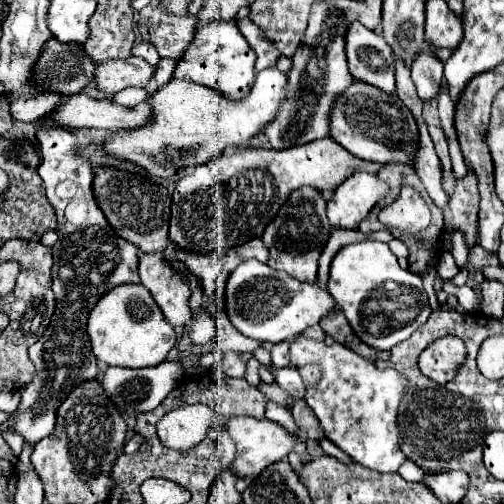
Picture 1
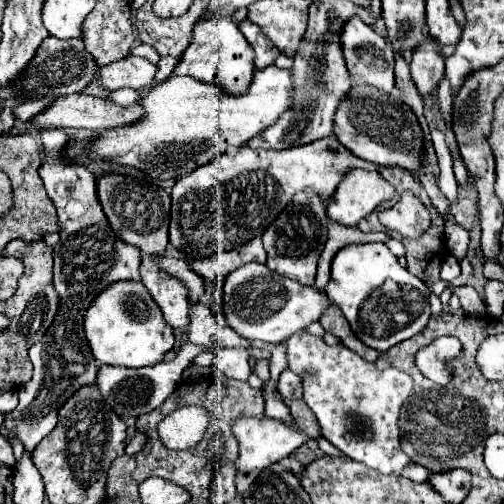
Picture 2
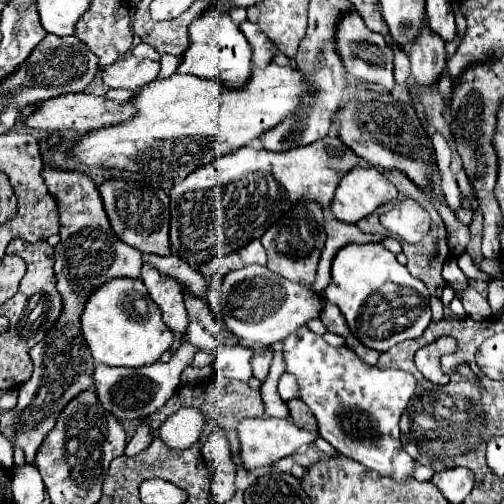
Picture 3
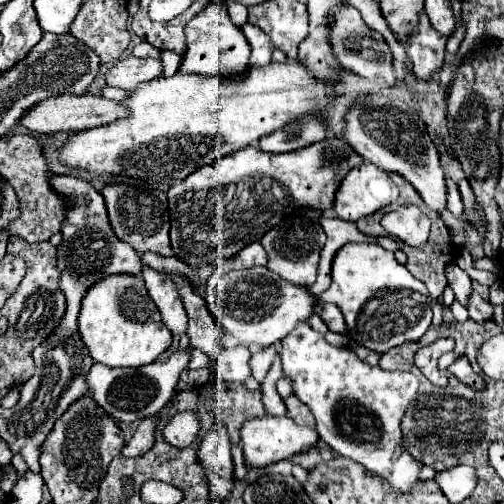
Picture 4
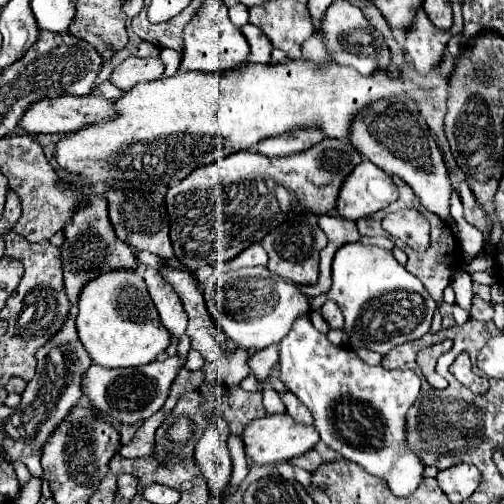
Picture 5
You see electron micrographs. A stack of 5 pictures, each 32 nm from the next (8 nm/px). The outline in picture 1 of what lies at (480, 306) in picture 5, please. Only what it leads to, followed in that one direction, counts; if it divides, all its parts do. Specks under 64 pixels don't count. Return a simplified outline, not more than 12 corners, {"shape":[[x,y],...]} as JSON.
{"shape":[[442,282],[442,290],[456,296],[464,310],[480,310],[478,296],[468,286]]}

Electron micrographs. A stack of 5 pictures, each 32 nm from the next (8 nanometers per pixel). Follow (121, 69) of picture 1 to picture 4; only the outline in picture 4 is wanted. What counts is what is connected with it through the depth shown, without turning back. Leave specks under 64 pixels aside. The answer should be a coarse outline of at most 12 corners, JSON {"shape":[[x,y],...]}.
{"shape":[[128,56],[106,72],[106,84],[134,90],[162,74],[162,62]]}

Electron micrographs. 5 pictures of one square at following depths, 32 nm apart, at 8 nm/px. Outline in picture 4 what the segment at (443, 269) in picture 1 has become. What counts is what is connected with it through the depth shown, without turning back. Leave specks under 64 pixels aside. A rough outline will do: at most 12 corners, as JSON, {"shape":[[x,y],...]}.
{"shape":[[456,262],[448,264],[448,286],[466,306],[472,280]]}

